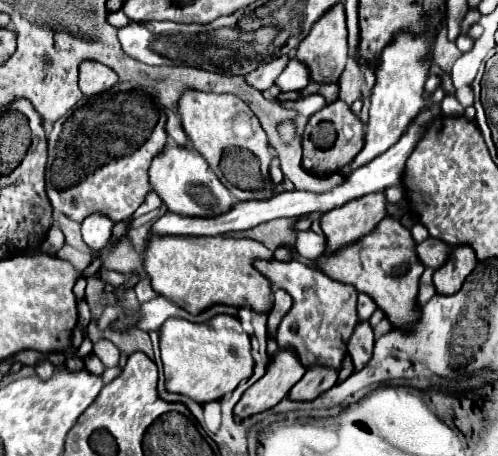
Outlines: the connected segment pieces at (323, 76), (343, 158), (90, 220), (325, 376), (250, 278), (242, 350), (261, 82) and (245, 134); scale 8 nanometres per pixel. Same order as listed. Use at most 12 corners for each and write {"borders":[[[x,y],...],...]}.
{"borders":[[[344,3],[312,25],[296,59],[338,81],[348,57]],[[344,101],[324,105],[308,127],[330,123],[334,141],[304,135],[304,169],[330,175],[364,145],[360,119]],[[102,213],[82,221],[82,237],[102,249],[112,237],[114,221]],[[308,367],[290,399],[308,401],[338,383],[338,369]],[[152,235],[152,289],[198,315],[214,303],[270,311],[248,237]],[[170,317],[166,389],[222,399],[254,371],[240,319]],[[282,55],[260,65],[248,79],[258,91],[270,89],[292,57]],[[184,89],[176,107],[204,159],[244,147],[270,161],[268,137],[236,95]]]}

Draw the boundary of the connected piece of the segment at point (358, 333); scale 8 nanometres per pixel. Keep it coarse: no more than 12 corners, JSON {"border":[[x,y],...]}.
{"border":[[368,321],[356,325],[348,353],[354,369],[372,357],[374,333]]}

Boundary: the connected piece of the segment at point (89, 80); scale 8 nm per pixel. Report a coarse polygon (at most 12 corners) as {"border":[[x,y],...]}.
{"border":[[80,63],[84,95],[108,91],[118,75],[102,63]]}

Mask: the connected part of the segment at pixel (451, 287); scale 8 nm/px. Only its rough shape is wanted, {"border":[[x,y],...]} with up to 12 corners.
{"border":[[454,245],[434,271],[434,287],[456,293],[476,265],[468,245]]}

